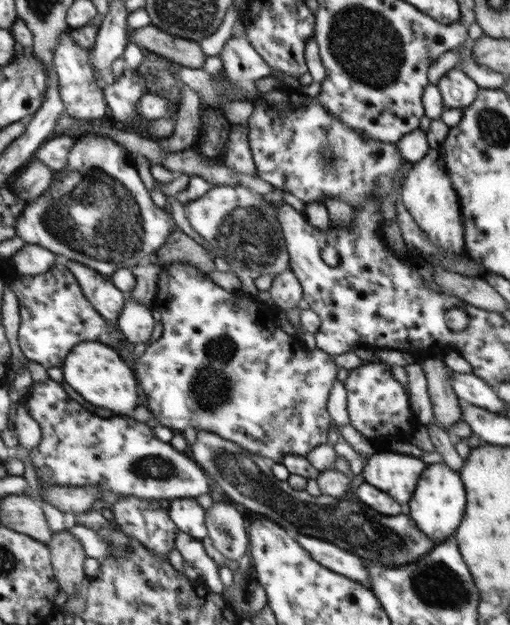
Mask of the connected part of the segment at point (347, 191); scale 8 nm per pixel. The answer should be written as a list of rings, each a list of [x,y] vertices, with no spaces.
[[[290,87],[279,88],[267,91],[266,93],[259,92],[257,97],[252,101],[254,110],[251,114],[251,117],[248,119],[249,135],[248,141],[257,169],[257,176],[259,176],[263,181],[267,181],[269,185],[272,185],[274,188],[282,189],[284,192],[289,192],[295,197],[298,197],[302,202],[305,202],[308,206],[316,202],[317,204],[322,203],[326,199],[332,197],[333,199],[338,199],[351,205],[358,205],[362,203],[366,197],[372,197],[374,193],[378,193],[378,197],[383,199],[385,195],[393,193],[395,189],[402,188],[404,182],[404,174],[401,173],[401,165],[405,163],[405,160],[402,159],[399,150],[396,148],[394,143],[387,143],[384,141],[379,141],[376,139],[371,139],[365,137],[359,130],[349,127],[347,124],[344,124],[339,118],[332,116],[329,112],[324,110],[324,107],[320,104],[319,100],[307,96],[306,94],[301,94],[299,91],[295,91]]]

